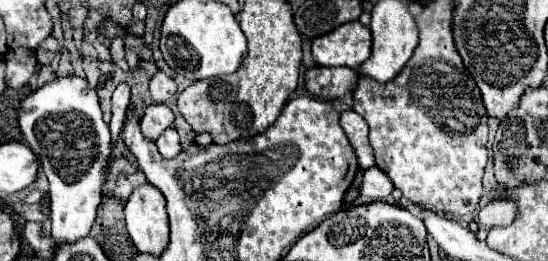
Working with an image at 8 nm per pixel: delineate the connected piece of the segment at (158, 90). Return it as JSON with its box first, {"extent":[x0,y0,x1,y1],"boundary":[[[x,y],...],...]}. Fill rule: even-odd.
{"extent":[150,72,176,102],"boundary":[[[156,72],[150,80],[150,94],[156,102],[168,102],[176,94],[176,82],[164,72]]]}

